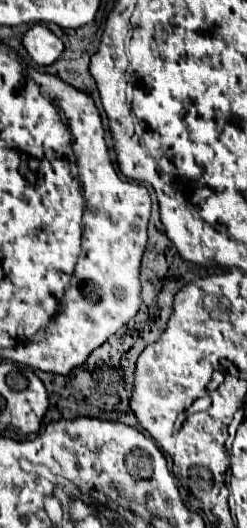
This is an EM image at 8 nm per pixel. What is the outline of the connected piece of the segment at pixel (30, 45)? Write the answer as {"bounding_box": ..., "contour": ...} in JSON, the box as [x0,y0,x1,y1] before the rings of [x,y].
{"bounding_box":[22,25,64,65],"contour":[[[34,25],[22,39],[30,57],[38,65],[50,65],[64,53],[64,43],[46,25]]]}

